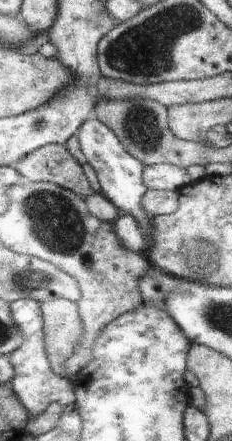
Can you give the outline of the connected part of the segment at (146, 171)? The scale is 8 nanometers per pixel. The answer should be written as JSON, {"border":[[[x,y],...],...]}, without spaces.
{"border":[[[171,164],[144,166],[142,180],[146,190],[179,191],[190,181],[186,169]]]}

